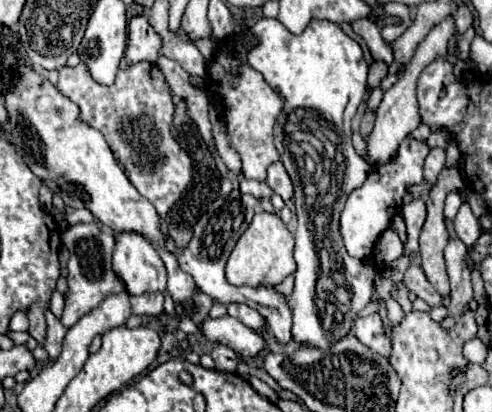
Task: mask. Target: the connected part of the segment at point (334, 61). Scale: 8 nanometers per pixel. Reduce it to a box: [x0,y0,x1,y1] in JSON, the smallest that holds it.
[238,17,374,349]

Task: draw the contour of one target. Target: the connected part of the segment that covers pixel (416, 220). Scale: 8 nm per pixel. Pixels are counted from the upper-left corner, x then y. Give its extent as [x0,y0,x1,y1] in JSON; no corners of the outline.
[402,199,426,255]

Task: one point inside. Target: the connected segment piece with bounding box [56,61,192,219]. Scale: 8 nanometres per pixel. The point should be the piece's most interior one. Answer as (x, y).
(135, 114)

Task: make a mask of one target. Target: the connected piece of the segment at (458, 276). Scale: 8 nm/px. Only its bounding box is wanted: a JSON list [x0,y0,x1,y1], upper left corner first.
[440,239,472,331]

